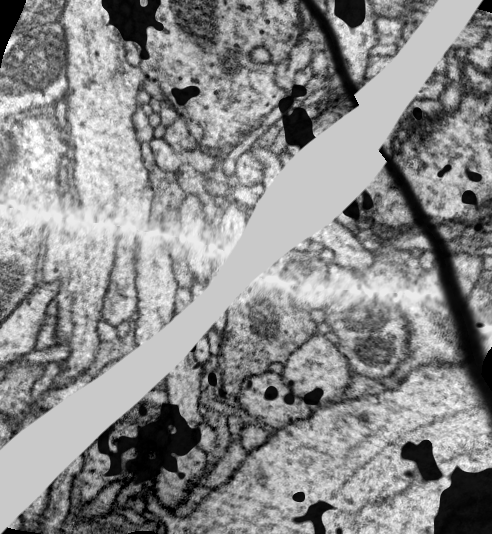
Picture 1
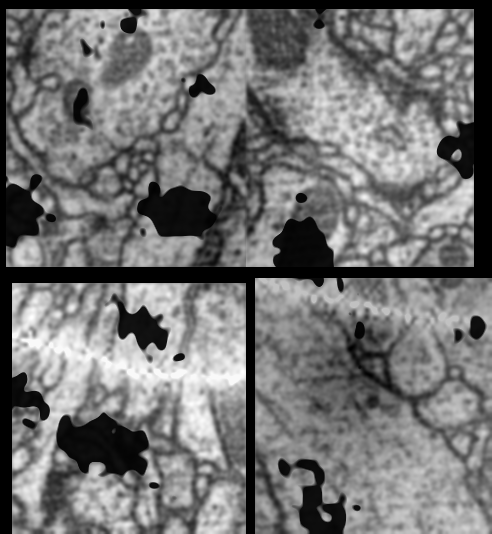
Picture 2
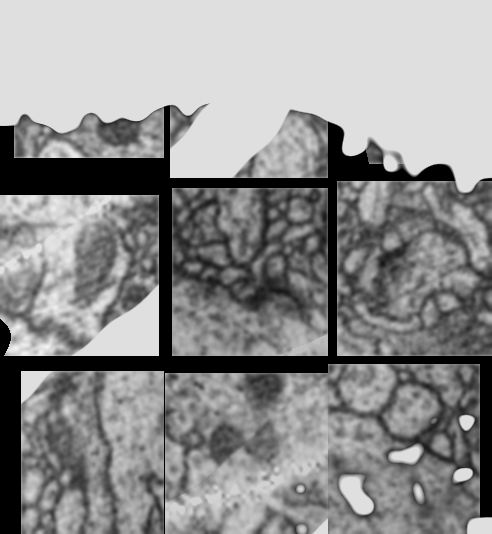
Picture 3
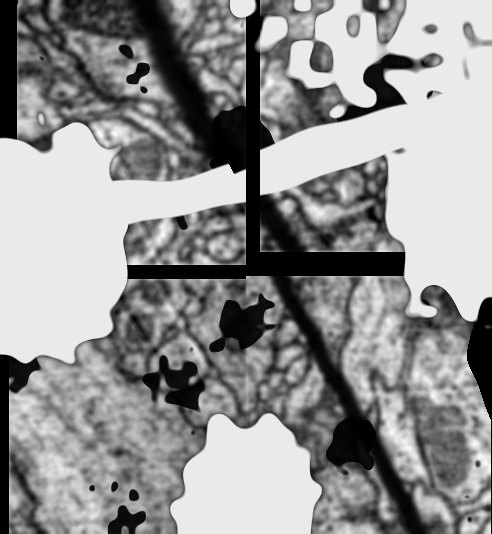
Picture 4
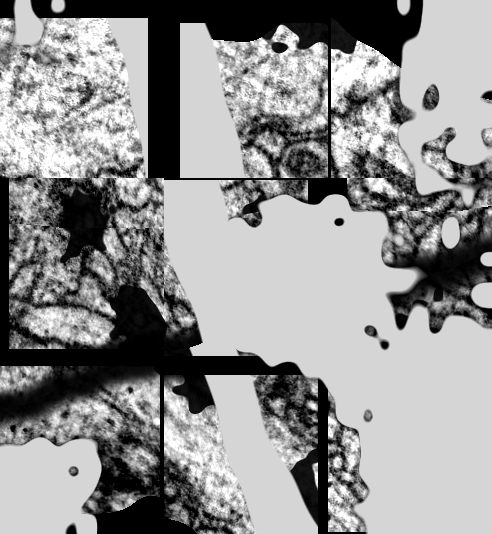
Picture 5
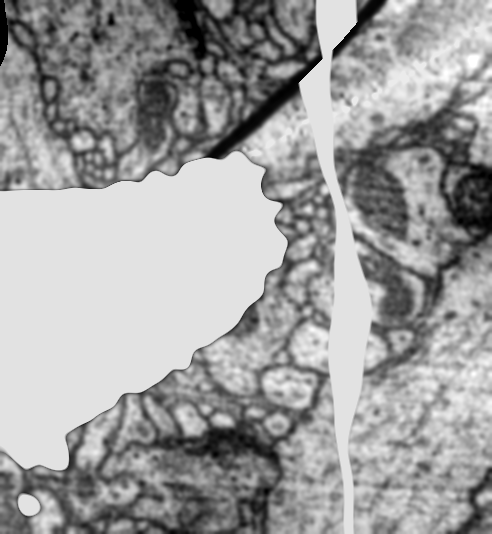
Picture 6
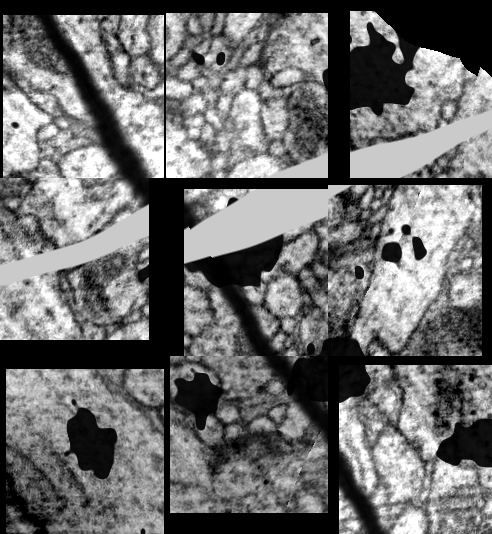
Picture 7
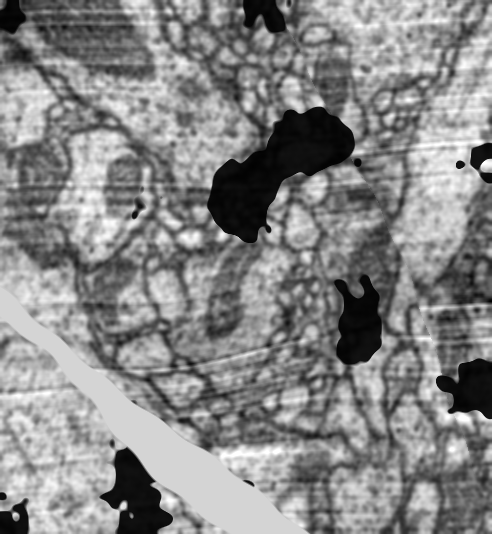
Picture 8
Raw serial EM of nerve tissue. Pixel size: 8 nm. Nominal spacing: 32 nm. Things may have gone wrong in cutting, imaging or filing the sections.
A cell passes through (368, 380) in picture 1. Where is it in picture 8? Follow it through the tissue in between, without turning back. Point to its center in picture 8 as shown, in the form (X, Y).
(108, 344)

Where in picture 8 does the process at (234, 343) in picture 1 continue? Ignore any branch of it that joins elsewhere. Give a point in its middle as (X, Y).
(232, 320)

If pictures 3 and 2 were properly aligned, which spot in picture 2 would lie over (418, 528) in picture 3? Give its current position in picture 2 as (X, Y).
(409, 510)

